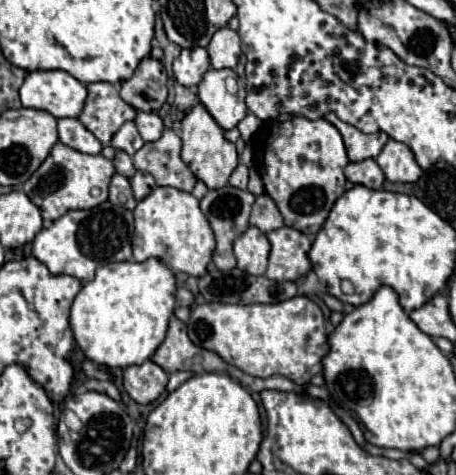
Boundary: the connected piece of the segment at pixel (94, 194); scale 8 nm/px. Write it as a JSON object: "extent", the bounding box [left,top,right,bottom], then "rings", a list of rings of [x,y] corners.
{"extent":[24,143,114,221],"rings":[[[56,143],[46,161],[24,183],[26,195],[38,205],[44,217],[56,221],[70,209],[94,209],[108,199],[108,185],[114,175],[114,165],[102,155],[86,155],[62,143]]]}

